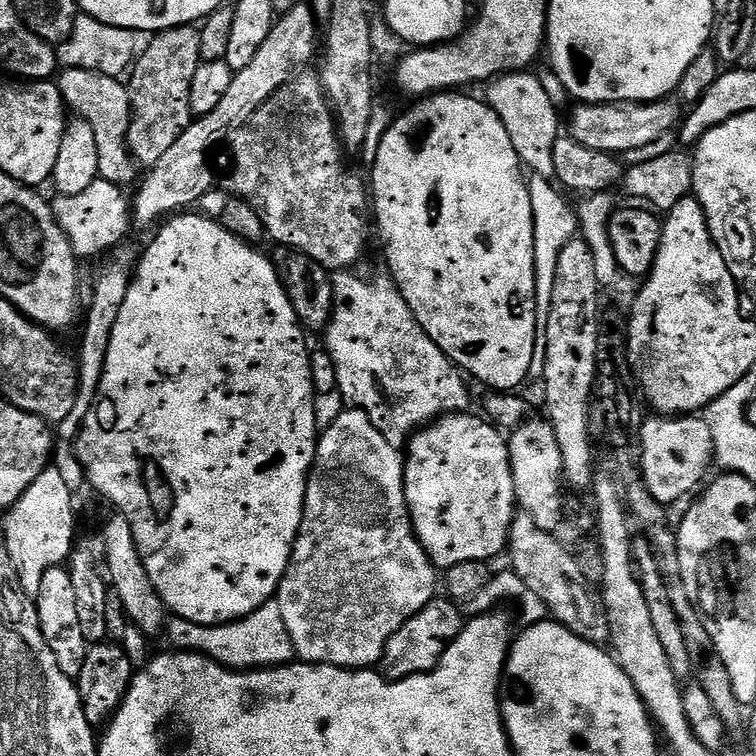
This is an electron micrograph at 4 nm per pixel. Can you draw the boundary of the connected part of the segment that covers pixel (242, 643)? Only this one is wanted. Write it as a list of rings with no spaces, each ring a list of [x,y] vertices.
[[[279,603],[263,604],[258,610],[241,620],[230,624],[195,624],[189,620],[172,618],[167,621],[166,635],[173,649],[199,652],[208,656],[226,668],[233,670],[255,670],[274,668],[281,664],[293,663],[296,651],[290,642],[286,622],[282,622],[282,610]]]

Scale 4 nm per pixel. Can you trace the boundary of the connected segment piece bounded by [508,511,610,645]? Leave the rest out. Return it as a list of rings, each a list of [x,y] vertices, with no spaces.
[[[519,511],[512,520],[511,534],[509,536],[508,555],[512,560],[511,569],[516,576],[522,578],[523,584],[540,600],[541,605],[557,623],[571,630],[574,635],[582,637],[593,644],[603,645],[610,639],[609,622],[606,614],[601,612],[602,606],[599,599],[593,596],[593,589],[581,572],[575,555],[568,551],[556,540],[553,533],[538,528],[530,514]]]

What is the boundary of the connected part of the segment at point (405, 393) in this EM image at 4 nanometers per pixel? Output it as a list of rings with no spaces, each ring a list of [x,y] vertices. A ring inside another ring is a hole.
[[[352,270],[331,273],[332,312],[322,336],[328,343],[328,356],[336,367],[336,380],[341,390],[348,392],[352,399],[349,401],[353,405],[363,406],[378,426],[384,426],[389,416],[393,426],[401,428],[405,434],[445,414],[465,411],[469,407],[468,388],[464,385],[465,377],[461,369],[422,330],[410,306],[393,284],[391,275],[383,274],[373,280],[363,280],[356,274]]]

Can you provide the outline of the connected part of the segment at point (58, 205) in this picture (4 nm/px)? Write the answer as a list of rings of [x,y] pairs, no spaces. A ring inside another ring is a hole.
[[[94,180],[86,190],[76,195],[57,195],[53,199],[52,212],[64,233],[67,234],[77,255],[90,258],[105,255],[119,247],[132,227],[132,206],[129,197],[119,185],[103,180]]]

